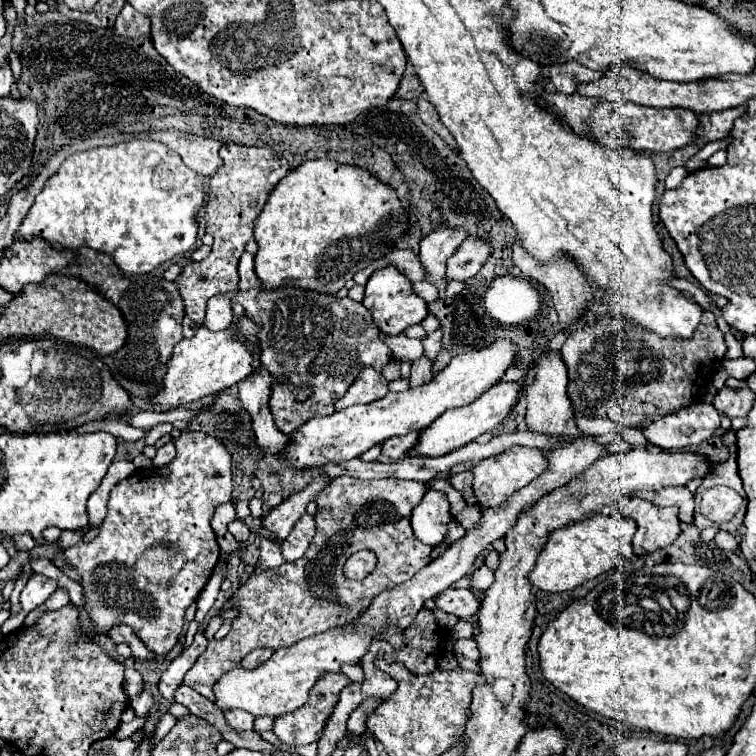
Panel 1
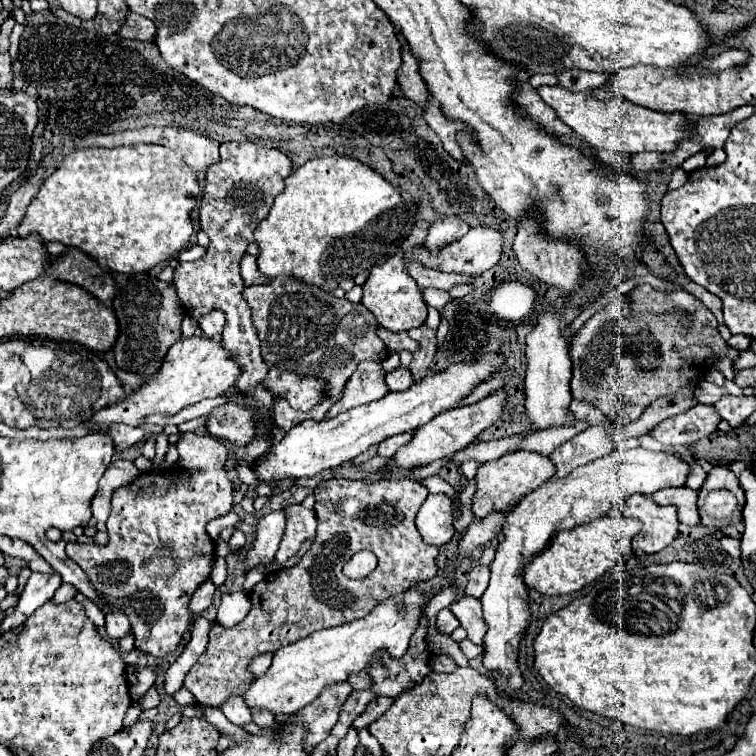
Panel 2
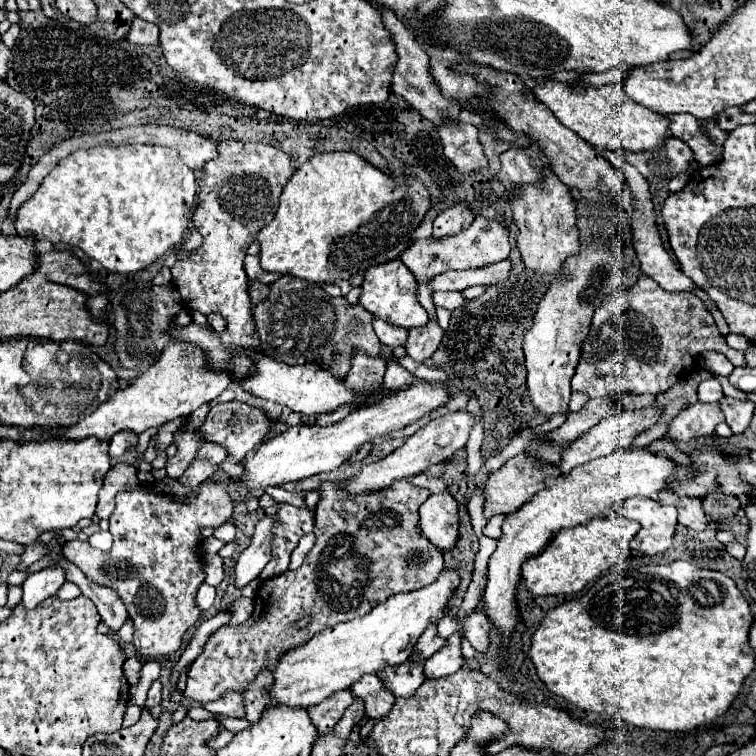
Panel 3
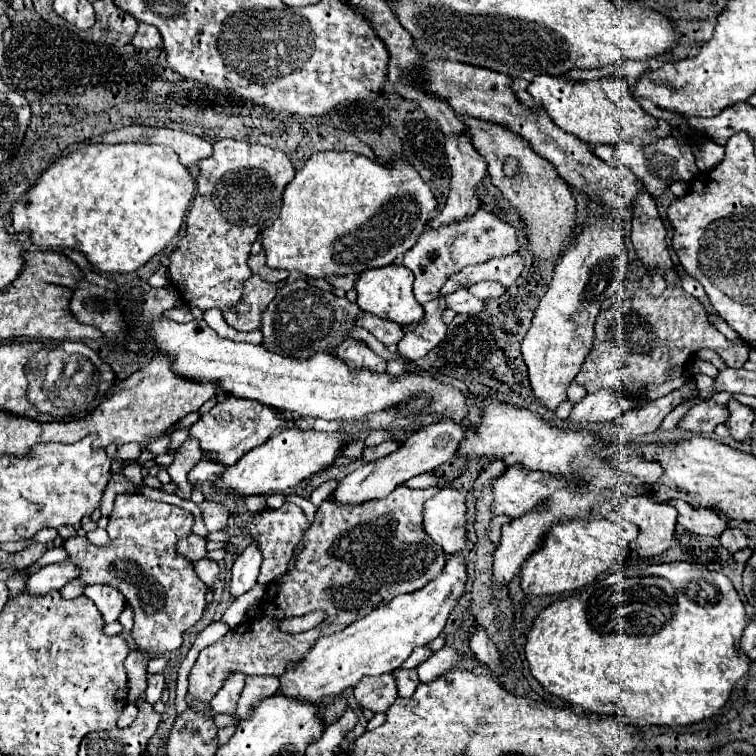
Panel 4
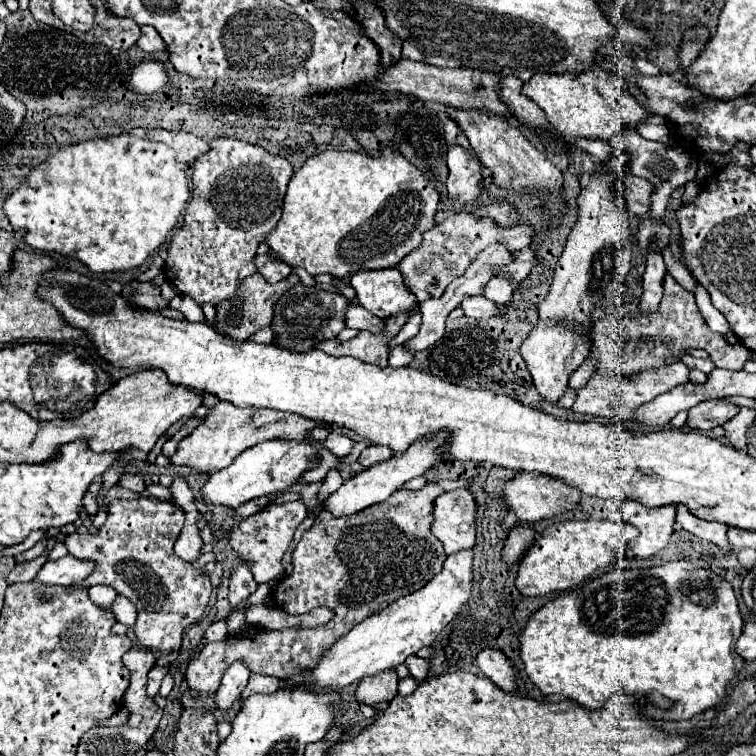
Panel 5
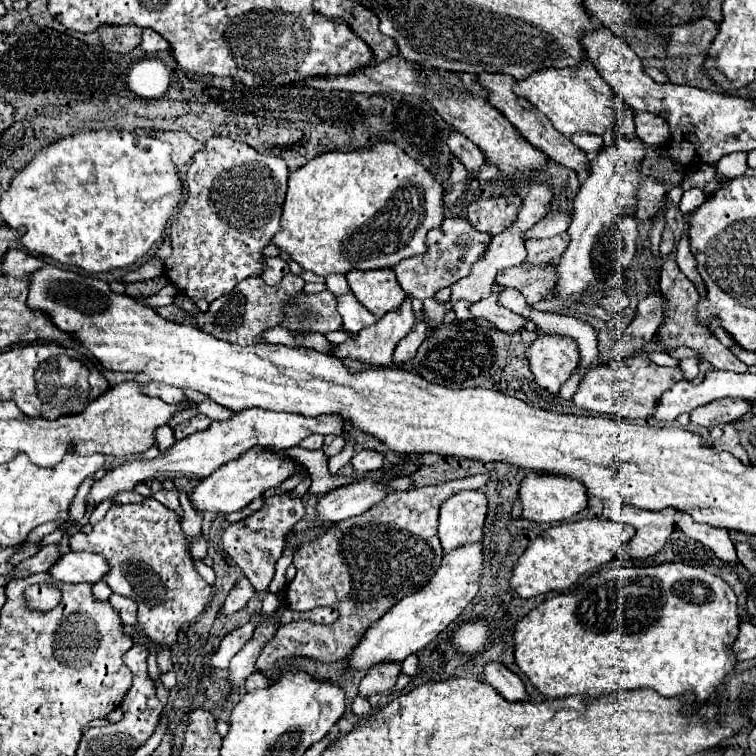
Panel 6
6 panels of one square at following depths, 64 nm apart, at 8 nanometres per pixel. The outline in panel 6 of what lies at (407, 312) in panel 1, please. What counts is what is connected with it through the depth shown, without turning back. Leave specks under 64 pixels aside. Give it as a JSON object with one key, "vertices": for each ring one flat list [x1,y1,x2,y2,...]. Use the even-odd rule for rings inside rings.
{"vertices":[[352,270,346,280,362,306,374,316,382,318,386,312,398,308,406,300,406,292,396,282,396,274,388,270]]}

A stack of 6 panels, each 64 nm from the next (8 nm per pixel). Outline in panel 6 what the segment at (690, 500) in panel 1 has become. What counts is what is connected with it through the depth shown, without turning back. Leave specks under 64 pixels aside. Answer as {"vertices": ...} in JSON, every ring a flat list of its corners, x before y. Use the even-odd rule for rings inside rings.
{"vertices":[[680,512,676,520,678,520,678,528,686,536,708,546,720,560,736,562,736,548,734,548,728,532,724,528,716,528,716,526,710,526,710,524,698,524,686,512]]}

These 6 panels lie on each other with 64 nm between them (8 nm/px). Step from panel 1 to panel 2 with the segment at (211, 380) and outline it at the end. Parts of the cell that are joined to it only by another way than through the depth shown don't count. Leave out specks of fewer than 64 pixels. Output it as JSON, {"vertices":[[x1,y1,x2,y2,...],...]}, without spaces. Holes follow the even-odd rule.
{"vertices":[[204,334,182,338,168,350,156,380,144,384,138,392,134,392,126,400,116,402,104,410,98,410,96,416,92,416,90,424,94,424,98,432,104,432,112,422,140,426,142,418,148,414,172,416,182,408,196,404,204,398,216,398,224,394,230,386,236,384,236,378,240,374,242,374,242,366,236,362,236,356,222,344,222,340,212,340]]}

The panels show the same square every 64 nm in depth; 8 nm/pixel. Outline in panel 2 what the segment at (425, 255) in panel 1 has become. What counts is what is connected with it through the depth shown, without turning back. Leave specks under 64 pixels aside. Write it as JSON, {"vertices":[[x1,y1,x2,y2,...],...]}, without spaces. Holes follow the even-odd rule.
{"vertices":[[442,218,442,220,436,220,430,226,430,232,424,238,422,246,424,246,424,250,428,254,438,256,438,252,442,248,446,248,452,242,458,242,460,236,464,236,468,230,470,230,470,226,464,224,460,218]]}

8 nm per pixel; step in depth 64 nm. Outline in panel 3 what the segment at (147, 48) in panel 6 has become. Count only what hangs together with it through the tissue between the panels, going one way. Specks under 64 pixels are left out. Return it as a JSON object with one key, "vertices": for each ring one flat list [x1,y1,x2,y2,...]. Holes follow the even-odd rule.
{"vertices":[[134,18,126,40,134,42,134,44,158,44,158,28,156,28,156,24]]}

